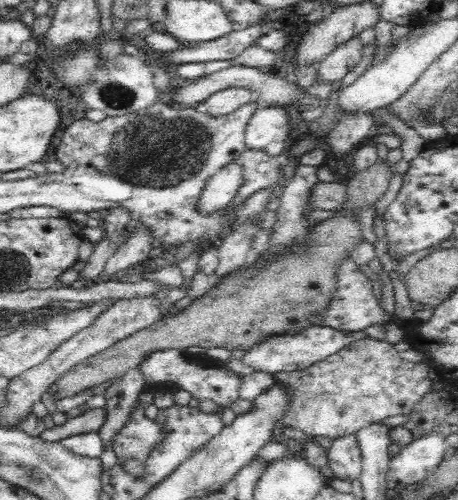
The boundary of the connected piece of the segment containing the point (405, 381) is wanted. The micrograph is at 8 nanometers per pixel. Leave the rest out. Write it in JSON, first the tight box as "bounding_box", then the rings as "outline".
{"bounding_box":[273,336,432,439],"outline":[[[368,336],[353,340],[327,358],[319,360],[305,370],[295,372],[274,372],[273,379],[287,387],[293,395],[293,402],[283,416],[283,424],[299,428],[311,437],[322,436],[335,439],[355,435],[361,428],[397,415],[407,415],[413,406],[431,391],[432,380],[429,372],[432,365],[428,361],[413,363],[401,359],[390,342],[379,341]]]}

